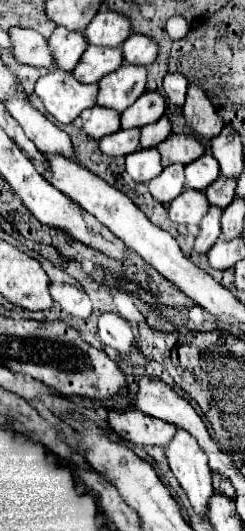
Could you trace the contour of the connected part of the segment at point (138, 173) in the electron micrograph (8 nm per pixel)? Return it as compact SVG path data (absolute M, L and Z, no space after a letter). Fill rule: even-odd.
M141 148L131 156L127 156L125 160L127 160L125 164L127 172L135 182L149 182L163 172L161 156L157 148Z

